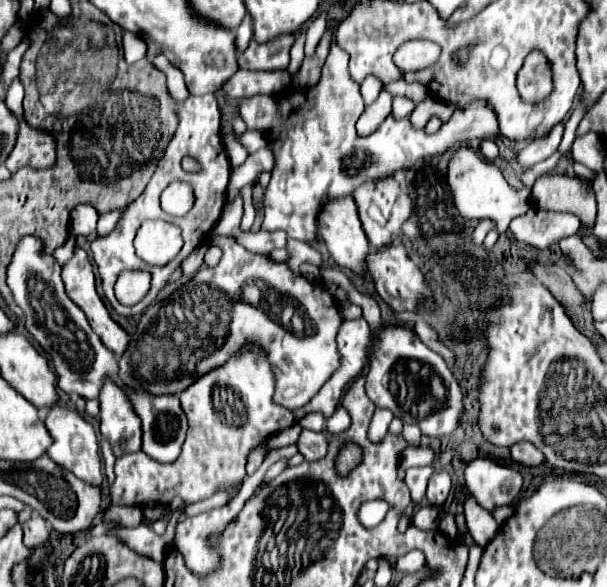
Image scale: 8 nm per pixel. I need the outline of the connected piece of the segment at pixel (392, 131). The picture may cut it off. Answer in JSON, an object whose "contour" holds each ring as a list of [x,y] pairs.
{"contour":[[[333,44],[331,54],[327,56],[327,62],[323,66],[321,80],[309,88],[309,92],[303,94],[291,94],[275,104],[275,96],[253,96],[241,100],[241,118],[247,124],[249,130],[269,130],[271,148],[275,152],[275,168],[271,172],[271,182],[265,190],[265,220],[263,228],[283,230],[289,238],[305,240],[309,244],[315,244],[319,240],[317,234],[317,216],[325,202],[351,196],[355,188],[359,188],[365,182],[377,182],[383,178],[395,176],[399,170],[409,170],[417,164],[417,160],[431,158],[431,156],[443,156],[451,150],[459,150],[473,138],[483,138],[483,134],[497,134],[497,116],[485,102],[471,102],[463,108],[457,108],[449,122],[445,122],[433,136],[423,136],[423,130],[415,130],[407,118],[395,120],[389,116],[377,132],[371,136],[359,136],[356,130],[356,122],[365,109],[363,98],[359,91],[359,84],[349,76],[349,58],[347,54]]]}

